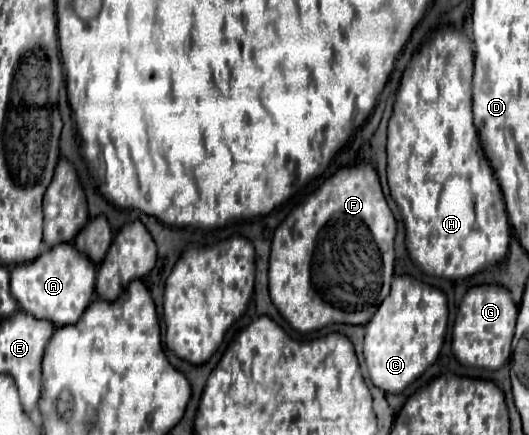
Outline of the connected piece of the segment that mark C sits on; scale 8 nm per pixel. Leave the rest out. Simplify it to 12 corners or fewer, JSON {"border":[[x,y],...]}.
{"border":[[409,274],[365,326],[371,382],[397,394],[441,352],[443,290]]}

